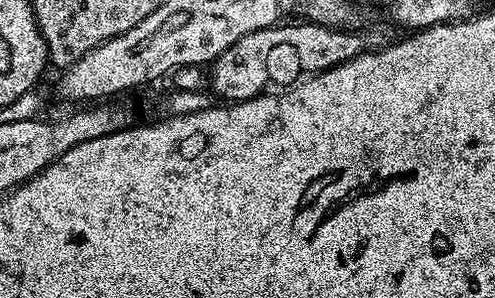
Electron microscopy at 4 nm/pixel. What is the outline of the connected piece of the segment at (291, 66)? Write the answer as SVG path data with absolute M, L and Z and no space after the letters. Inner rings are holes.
M278 23L271 29L251 31L239 39L223 55L211 62L207 73L207 81L225 103L246 101L252 97L260 97L262 93L273 87L289 87L302 80L303 75L321 73L333 65L342 65L347 59L358 57L366 52L367 46L378 44L377 37L369 33L364 37L361 33L349 33L345 27L327 25L285 25ZM365 41L369 45L365 45ZM273 84L273 85L269 85Z

